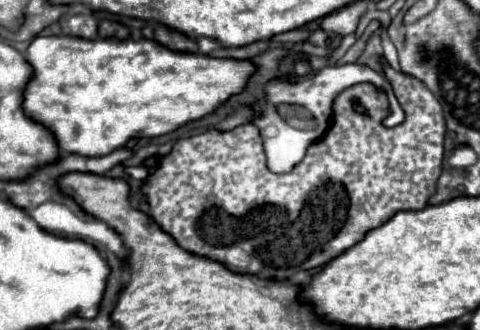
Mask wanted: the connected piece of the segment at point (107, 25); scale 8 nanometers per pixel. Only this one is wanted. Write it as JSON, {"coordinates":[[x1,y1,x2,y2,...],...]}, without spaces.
{"coordinates":[[103,20,99,24,99,38,119,38,119,40,125,40,125,38,129,38,129,28,119,24,119,22,113,22,113,20]]}

